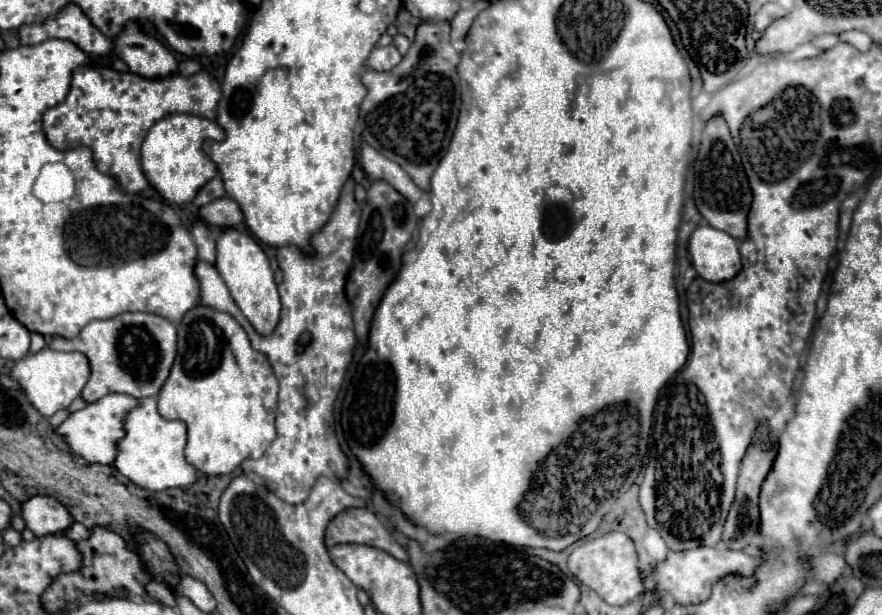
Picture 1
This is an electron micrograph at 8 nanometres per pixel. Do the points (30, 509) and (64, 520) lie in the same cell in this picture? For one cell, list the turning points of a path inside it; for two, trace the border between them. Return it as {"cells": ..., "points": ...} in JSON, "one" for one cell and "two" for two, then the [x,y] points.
{"cells":"one","points":[[43,510]]}

